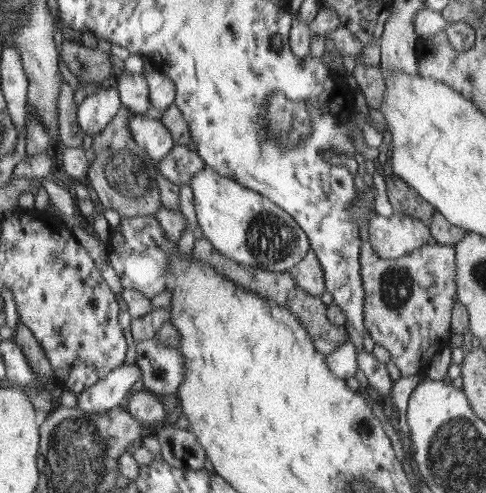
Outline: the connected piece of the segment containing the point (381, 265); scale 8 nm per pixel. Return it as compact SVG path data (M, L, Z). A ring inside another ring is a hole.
M370 240L361 243L360 276L366 294L364 295L364 326L375 344L384 346L390 352L390 358L400 370L402 378L414 376L428 368L434 354L449 344L452 333L452 308L457 300L455 260L455 244L427 243L403 257L384 259L372 250Z

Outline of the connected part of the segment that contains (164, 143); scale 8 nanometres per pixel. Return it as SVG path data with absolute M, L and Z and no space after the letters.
M134 114L130 115L130 132L134 142L143 148L154 162L168 156L168 153L175 148L175 139L164 123L157 119Z

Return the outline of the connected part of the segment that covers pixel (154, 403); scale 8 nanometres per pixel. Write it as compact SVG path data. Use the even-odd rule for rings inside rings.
M148 390L132 392L127 396L127 411L146 427L158 429L164 420L160 397Z

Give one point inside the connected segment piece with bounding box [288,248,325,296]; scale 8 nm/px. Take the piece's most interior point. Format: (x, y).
(308, 274)

